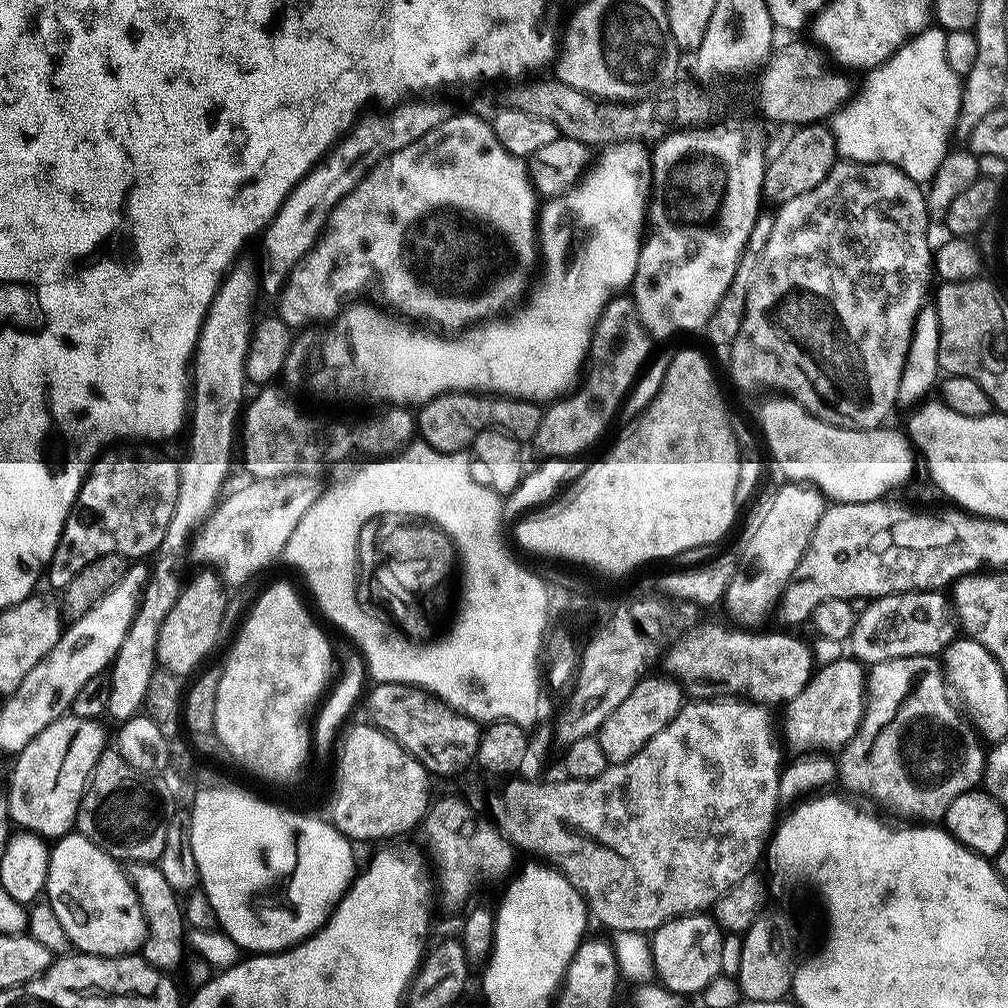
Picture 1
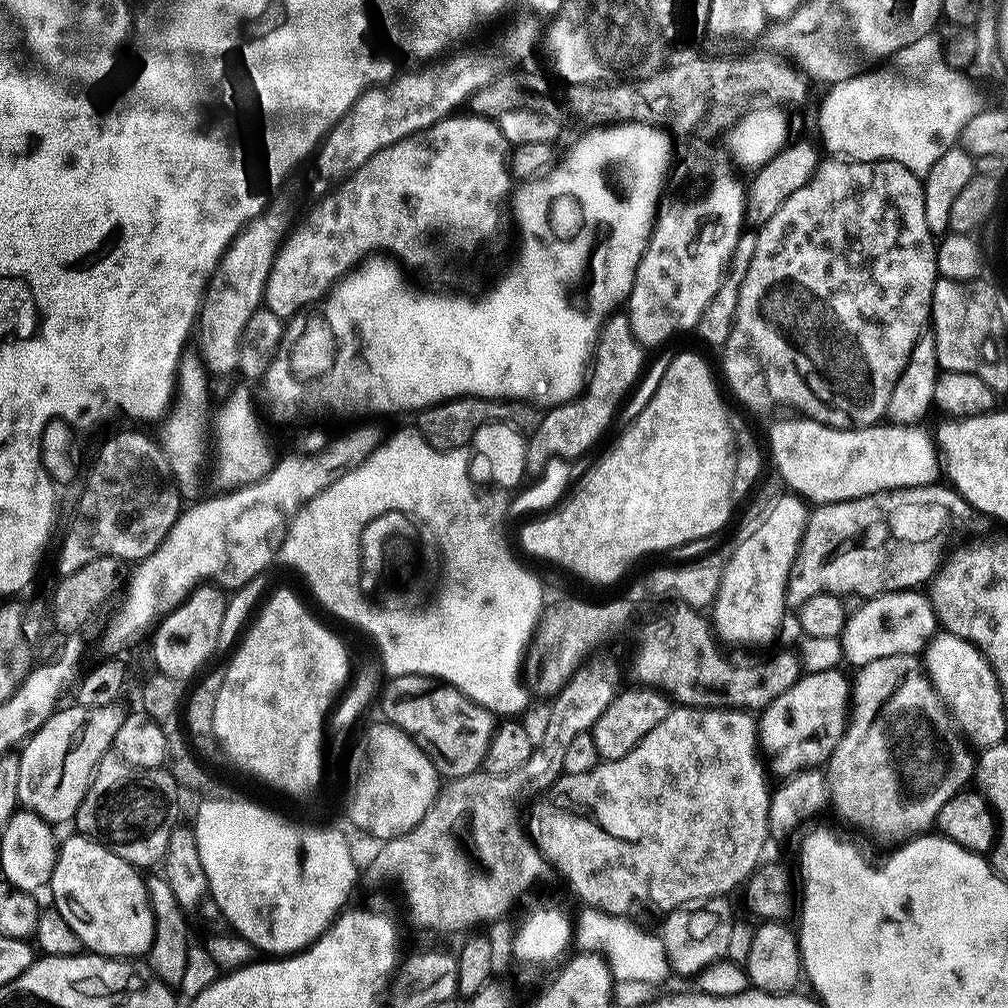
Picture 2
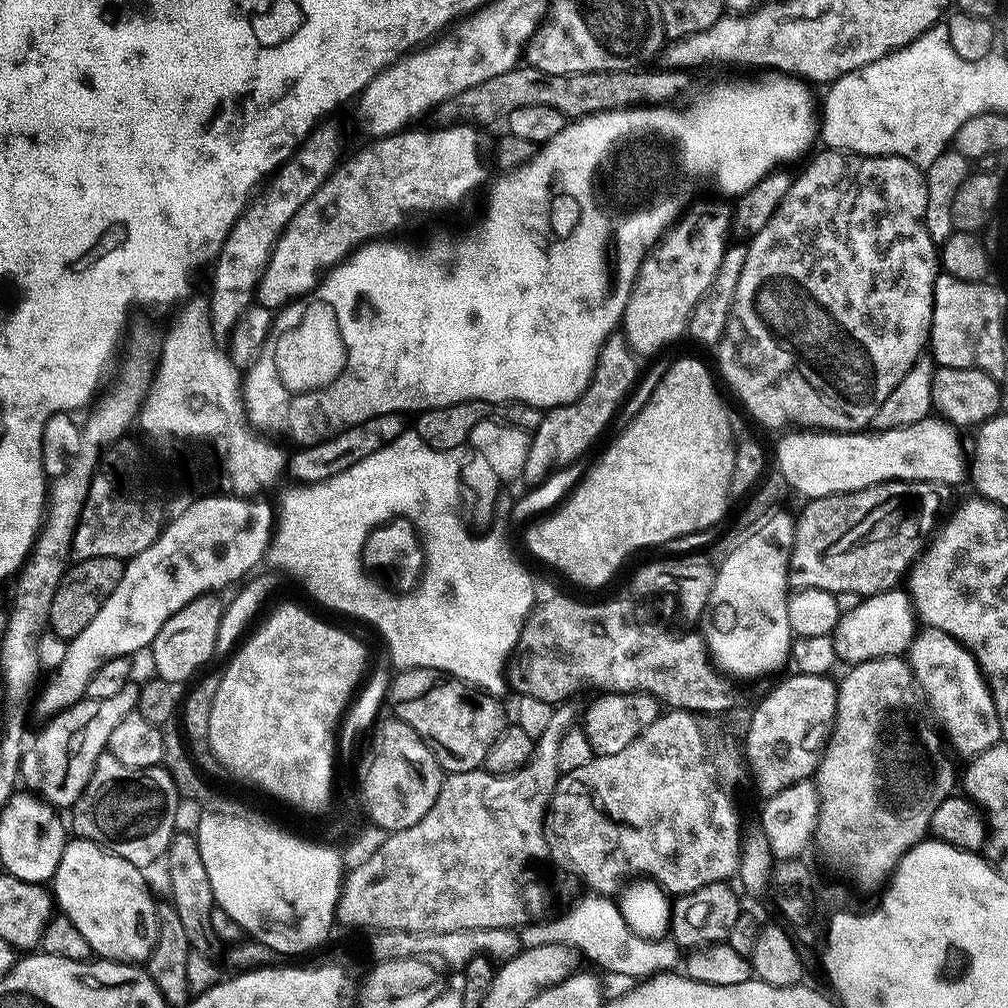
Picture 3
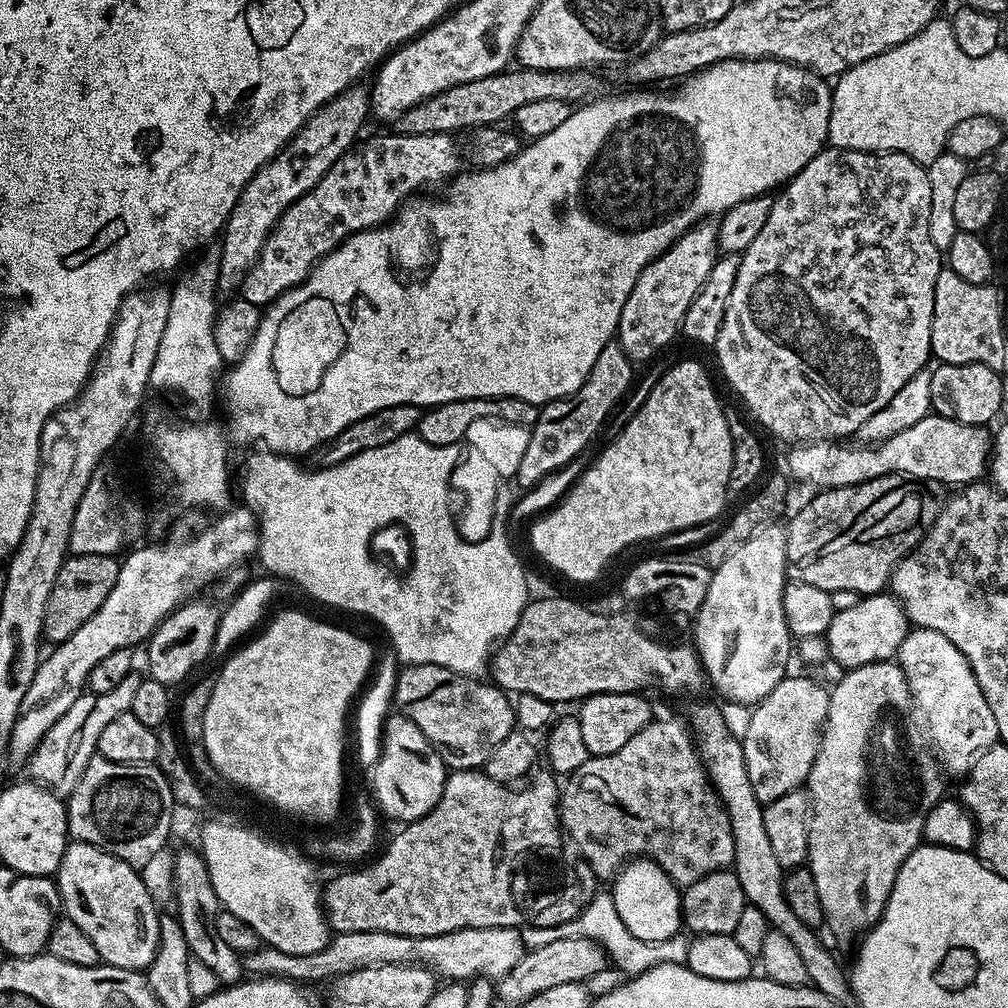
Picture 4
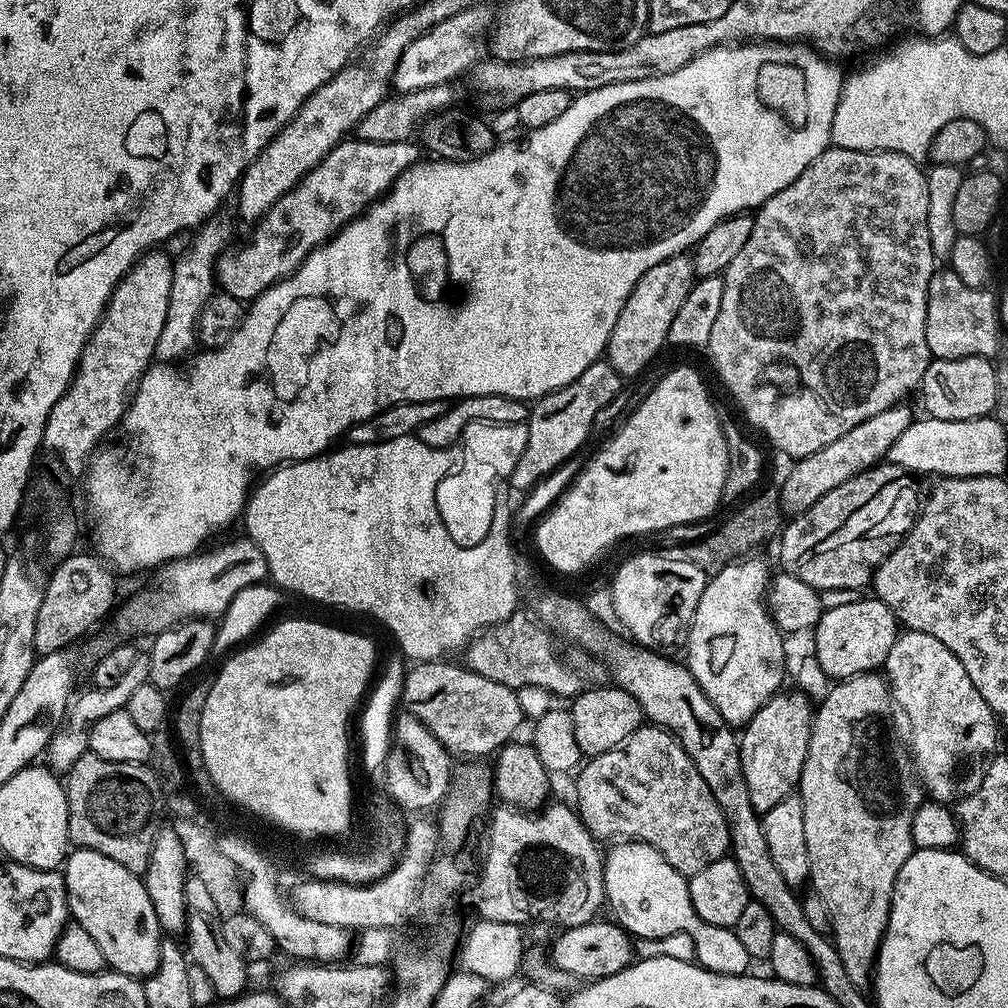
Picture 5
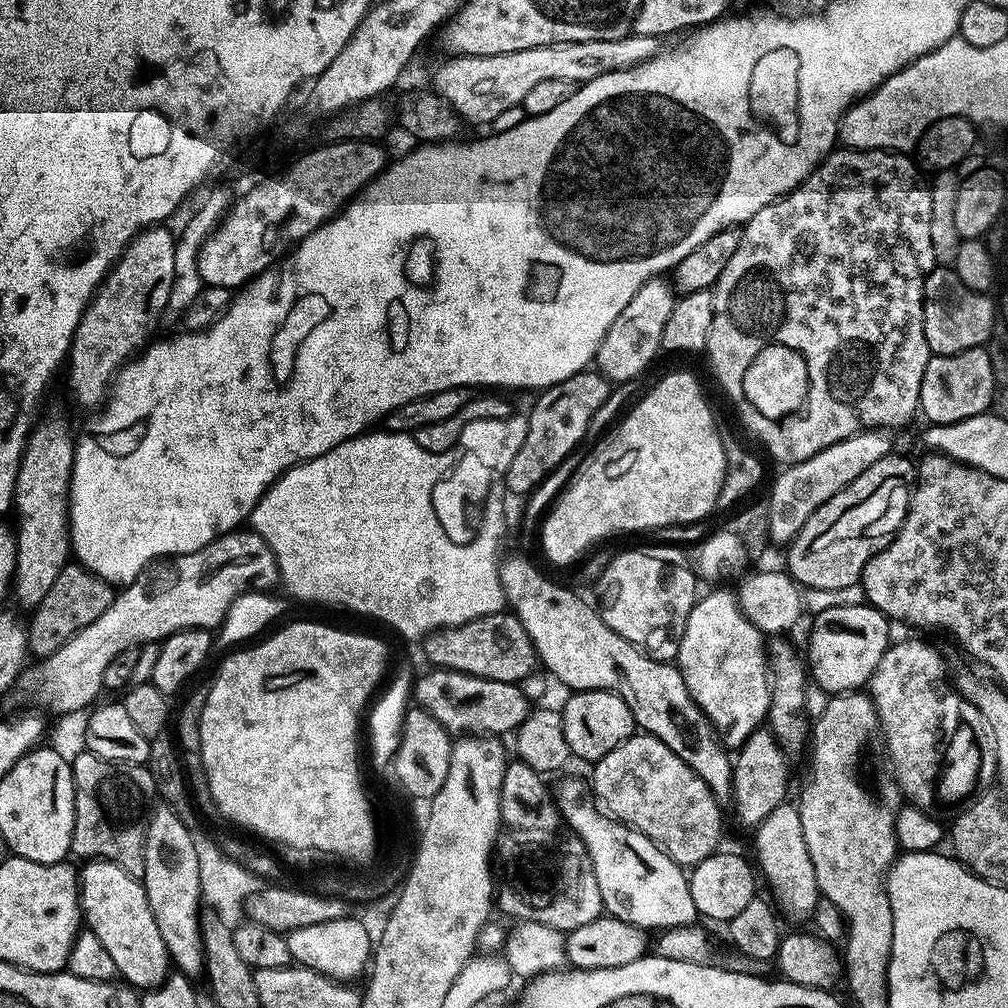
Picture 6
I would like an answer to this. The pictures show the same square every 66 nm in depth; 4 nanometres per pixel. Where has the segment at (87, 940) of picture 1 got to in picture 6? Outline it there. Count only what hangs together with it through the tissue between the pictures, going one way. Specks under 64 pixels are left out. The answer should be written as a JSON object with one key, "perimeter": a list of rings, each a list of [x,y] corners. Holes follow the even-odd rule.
{"perimeter":[[[92,858],[85,864],[88,865],[84,869],[81,867],[78,875],[80,910],[87,931],[98,934],[102,946],[106,946],[114,958],[117,973],[131,987],[137,990],[157,988],[169,974],[170,961],[162,934],[158,934],[158,926],[154,923],[154,914],[150,914],[143,883],[109,860]]]}

